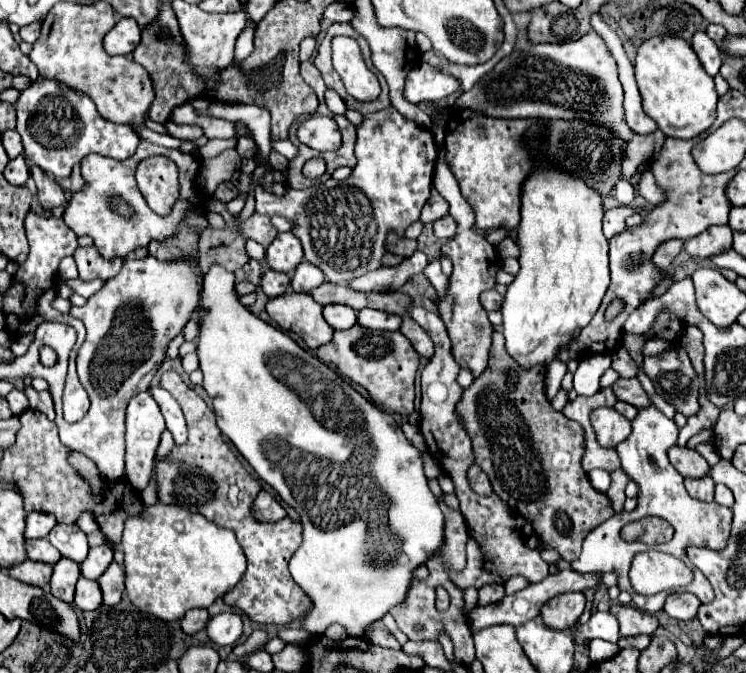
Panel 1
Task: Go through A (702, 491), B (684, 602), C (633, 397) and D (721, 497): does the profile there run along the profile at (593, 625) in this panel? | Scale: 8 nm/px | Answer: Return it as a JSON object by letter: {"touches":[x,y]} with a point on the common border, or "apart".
{"A":"apart","B":"apart","C":"apart","D":"apart"}

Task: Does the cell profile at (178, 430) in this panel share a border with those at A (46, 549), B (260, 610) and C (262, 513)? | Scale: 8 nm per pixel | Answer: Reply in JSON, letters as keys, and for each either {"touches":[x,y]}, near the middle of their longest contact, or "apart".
{"A":"apart","B":{"touches":[182,413]},"C":"apart"}

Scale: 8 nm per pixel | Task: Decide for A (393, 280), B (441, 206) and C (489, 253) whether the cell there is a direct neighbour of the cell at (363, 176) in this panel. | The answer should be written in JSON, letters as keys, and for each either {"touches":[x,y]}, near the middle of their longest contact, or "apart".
{"A":{"touches":[372,270]},"B":{"touches":[425,202]},"C":{"touches":[433,173]}}

